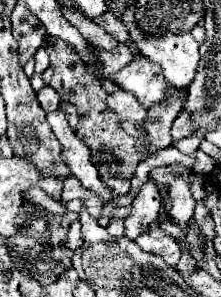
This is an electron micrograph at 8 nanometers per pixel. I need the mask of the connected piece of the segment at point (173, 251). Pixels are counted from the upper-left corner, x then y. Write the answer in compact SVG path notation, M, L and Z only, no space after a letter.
M153 223L147 233L143 233L141 237L137 237L135 243L137 243L143 251L153 253L153 255L159 255L159 257L161 257L167 265L171 265L171 267L175 267L177 261L179 261L179 257L181 257L181 247L179 247L179 243L177 243L173 237L165 235L165 233L157 227L157 223Z

